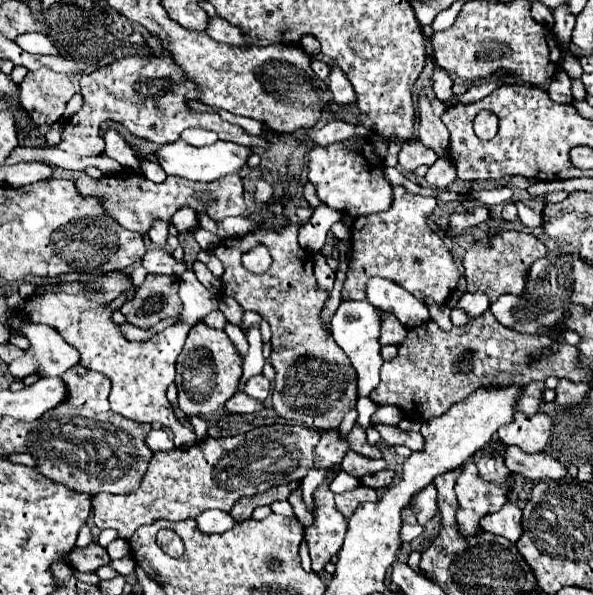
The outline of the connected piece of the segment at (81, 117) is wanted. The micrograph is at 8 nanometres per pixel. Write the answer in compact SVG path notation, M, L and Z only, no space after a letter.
M149 60L149 62L113 62L111 66L107 66L105 70L95 70L91 74L85 74L81 78L81 96L83 96L83 108L71 116L65 124L63 124L63 132L61 132L61 144L59 150L63 152L71 152L77 156L97 156L103 153L105 148L104 139L100 136L100 126L105 120L115 120L121 122L131 134L147 138L151 142L157 144L169 144L175 142L183 130L187 128L207 128L207 130L215 130L215 132L223 132L223 140L231 140L231 142L239 142L239 144L247 144L251 148L257 146L267 146L265 140L261 136L251 136L247 134L243 128L235 126L235 124L227 124L223 122L217 114L195 114L189 112L185 102L193 100L197 96L197 90L193 86L193 82L189 82L183 74L183 70L171 60L171 66L159 66L159 60Z

